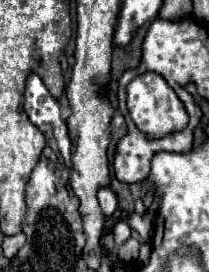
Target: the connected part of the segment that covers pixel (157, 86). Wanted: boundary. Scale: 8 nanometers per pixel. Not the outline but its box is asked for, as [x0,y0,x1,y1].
[126,71,186,139]

